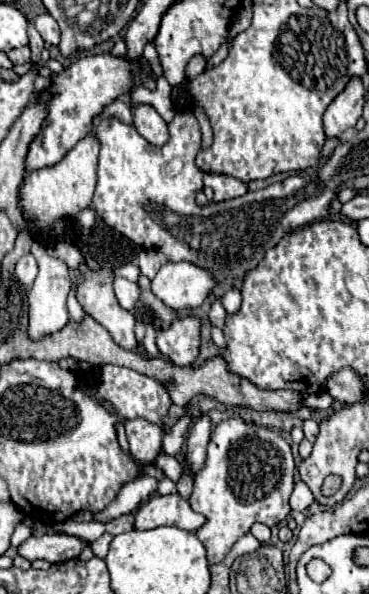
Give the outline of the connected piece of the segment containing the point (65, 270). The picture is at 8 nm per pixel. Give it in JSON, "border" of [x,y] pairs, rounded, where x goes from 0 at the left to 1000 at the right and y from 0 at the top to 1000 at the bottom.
{"border":[[[95,406],[89,416],[84,416],[84,426],[95,429],[95,436],[106,443],[106,463],[100,463],[100,470],[95,470],[95,476],[84,480],[84,490],[79,490],[79,567],[111,571],[133,561],[160,557],[187,540],[176,507],[182,507],[182,497],[192,490],[192,466],[187,466],[187,449],[176,446],[171,436],[122,429],[117,409]]]}

